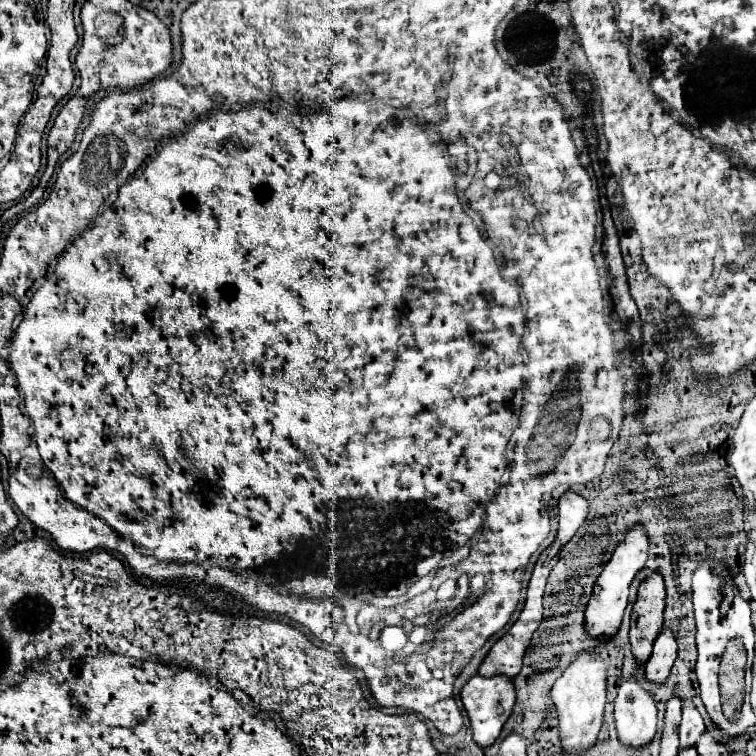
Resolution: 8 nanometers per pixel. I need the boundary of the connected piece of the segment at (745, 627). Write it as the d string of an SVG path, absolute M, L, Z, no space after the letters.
M706 557L700 567L694 573L694 581L692 581L692 591L694 591L694 613L696 613L696 627L698 627L698 661L696 661L696 675L698 675L698 683L700 683L700 697L704 701L704 707L710 715L710 719L714 721L714 725L718 729L724 731L726 737L738 737L744 735L746 729L740 727L740 723L736 721L728 721L722 715L720 709L720 693L718 693L718 667L720 667L720 657L726 651L726 643L730 639L740 639L746 653L748 653L748 663L746 663L746 675L752 667L752 659L754 659L754 631L752 631L752 623L750 623L750 607L748 601L744 601L740 597L740 593L734 593L734 601L732 607L728 609L728 613L722 617L720 615L720 599L716 595L710 595L708 587L706 587L706 571L718 567L718 563L710 557Z

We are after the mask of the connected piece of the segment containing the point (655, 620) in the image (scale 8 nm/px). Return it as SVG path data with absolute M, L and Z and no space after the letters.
M658 573L644 579L638 587L638 599L632 609L630 645L638 665L644 665L652 653L656 637L662 633L664 613L664 579Z

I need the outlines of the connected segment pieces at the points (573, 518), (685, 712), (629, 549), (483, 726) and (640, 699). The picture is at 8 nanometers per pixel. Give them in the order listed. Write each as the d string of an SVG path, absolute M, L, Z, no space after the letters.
M574 491L564 493L558 503L558 519L560 519L556 535L558 543L566 545L574 537L578 527L586 521L586 517L588 517L588 501Z
M692 701L682 703L682 723L680 723L680 747L696 747L698 739L706 731L704 721Z
M636 525L626 533L624 541L616 547L610 563L606 563L604 571L594 583L592 597L584 611L584 629L592 639L610 639L618 633L620 621L624 617L624 609L628 605L628 585L632 583L634 575L644 567L646 557L648 557L648 537L644 527Z
M474 675L464 685L462 703L464 703L464 709L466 709L466 713L470 717L470 723L472 723L474 741L480 747L490 747L498 739L506 719L512 715L514 701L516 701L516 691L514 691L514 683L508 677L480 677L480 675Z
M636 679L624 681L614 701L618 739L626 747L644 747L656 735L656 703Z

